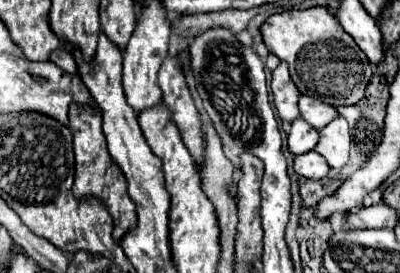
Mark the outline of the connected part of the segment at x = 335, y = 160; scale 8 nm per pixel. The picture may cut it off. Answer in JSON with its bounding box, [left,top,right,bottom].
[315,117,351,169]

